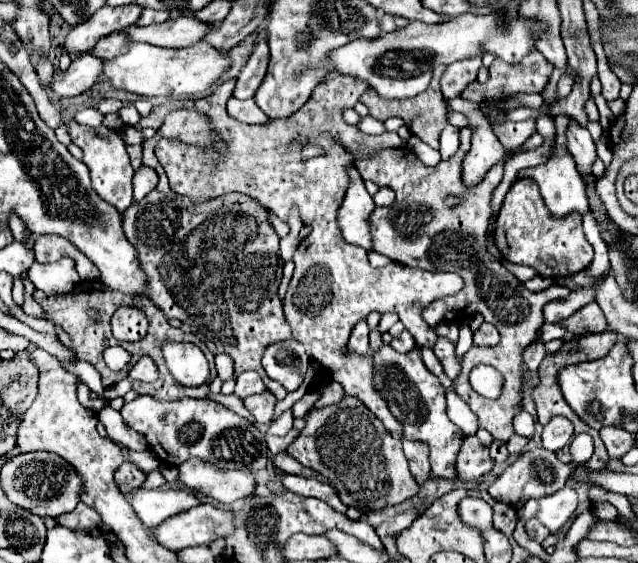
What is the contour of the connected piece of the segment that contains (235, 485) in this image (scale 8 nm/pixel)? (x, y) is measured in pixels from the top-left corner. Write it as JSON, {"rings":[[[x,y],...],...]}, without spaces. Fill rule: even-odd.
{"rings":[[[190,459],[178,465],[178,481],[190,491],[212,497],[220,503],[234,503],[254,493],[254,475],[248,471],[218,469],[202,459]]]}

